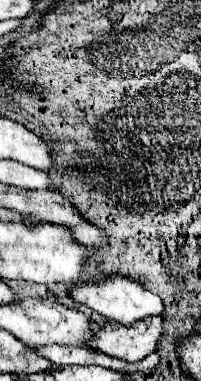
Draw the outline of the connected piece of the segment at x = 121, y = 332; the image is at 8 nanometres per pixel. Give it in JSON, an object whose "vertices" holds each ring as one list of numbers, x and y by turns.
{"vertices":[[146,317,130,327,104,325,86,345,110,357,140,361,148,353,156,351,158,339,160,339,160,329,156,329,156,317]]}

